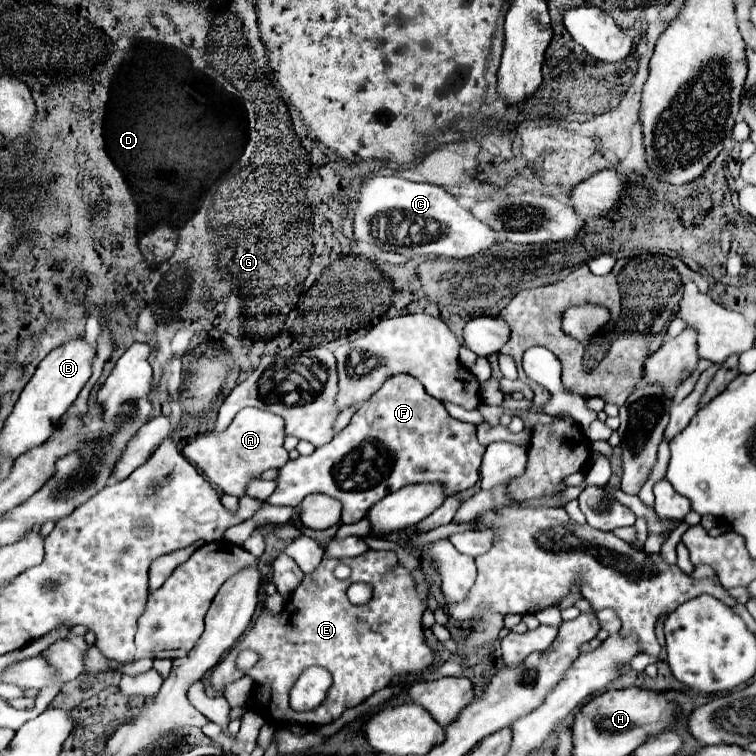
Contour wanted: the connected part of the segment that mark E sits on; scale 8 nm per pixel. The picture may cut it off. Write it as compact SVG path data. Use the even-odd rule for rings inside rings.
M369 550L355 558L341 558L339 564L351 568L347 580L337 580L333 570L337 564L325 568L325 560L315 572L307 574L297 586L293 596L285 602L281 614L273 616L267 610L261 612L253 628L227 652L227 656L215 666L211 684L215 690L223 690L225 684L243 676L251 676L255 682L254 709L260 714L269 712L275 720L295 720L303 726L331 724L343 714L343 708L355 708L373 692L385 688L393 676L419 672L433 662L433 652L425 642L421 616L427 606L425 596L429 592L429 580L419 568L409 572L397 566L395 552ZM353 582L367 582L373 586L372 598L365 606L353 606L347 600L347 588ZM243 650L255 650L259 662L251 670L237 668L237 656ZM309 666L321 666L333 674L333 686L321 706L309 712L293 712L289 708L289 690L299 674Z

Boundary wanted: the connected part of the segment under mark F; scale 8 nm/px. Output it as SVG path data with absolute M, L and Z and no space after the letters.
M395 374L395 376L387 378L385 386L381 386L381 388L377 390L377 394L373 394L367 402L363 402L363 406L353 414L351 422L349 422L329 444L317 448L311 456L299 456L297 460L289 460L289 462L279 470L279 476L277 476L277 480L275 480L275 482L277 482L277 488L275 488L275 492L269 496L267 502L269 502L269 504L275 504L275 506L291 506L291 508L295 508L295 506L299 506L301 500L303 500L305 496L309 496L309 494L327 494L327 496L331 496L331 498L335 498L335 500L341 502L341 506L343 506L343 508L341 508L341 522L343 522L343 524L353 524L353 522L359 522L359 520L365 516L365 510L369 510L369 506L373 506L373 502L379 502L379 500L385 498L387 494L397 492L399 488L409 486L409 484L423 484L423 482L425 482L425 484L437 484L437 482L439 482L439 484L445 488L445 496L453 496L453 494L457 494L457 492L461 492L461 490L471 488L471 486L479 480L479 466L481 466L483 454L485 454L485 446L481 446L481 444L477 442L475 426L473 426L473 424L459 422L459 420L451 418L451 416L447 414L445 406L443 406L441 402L437 402L433 396L425 394L425 388L423 388L413 376L409 376L409 374Z

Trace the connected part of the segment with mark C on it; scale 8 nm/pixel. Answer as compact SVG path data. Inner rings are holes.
M369 176L363 178L357 194L357 210L353 216L353 232L359 240L367 230L369 234L387 244L393 252L403 256L447 256L469 258L495 244L495 234L471 216L469 210L457 204L457 200L443 188L433 184L417 184L397 176ZM375 218L375 234L371 220Z

